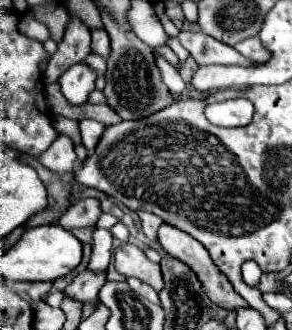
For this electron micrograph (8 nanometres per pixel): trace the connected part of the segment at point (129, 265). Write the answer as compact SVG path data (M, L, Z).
M122 245L116 249L114 253L116 259L116 271L126 275L126 277L136 277L144 283L148 283L150 287L154 287L158 293L164 289L164 279L162 279L162 271L160 265L152 263L142 249L138 249L136 245Z

